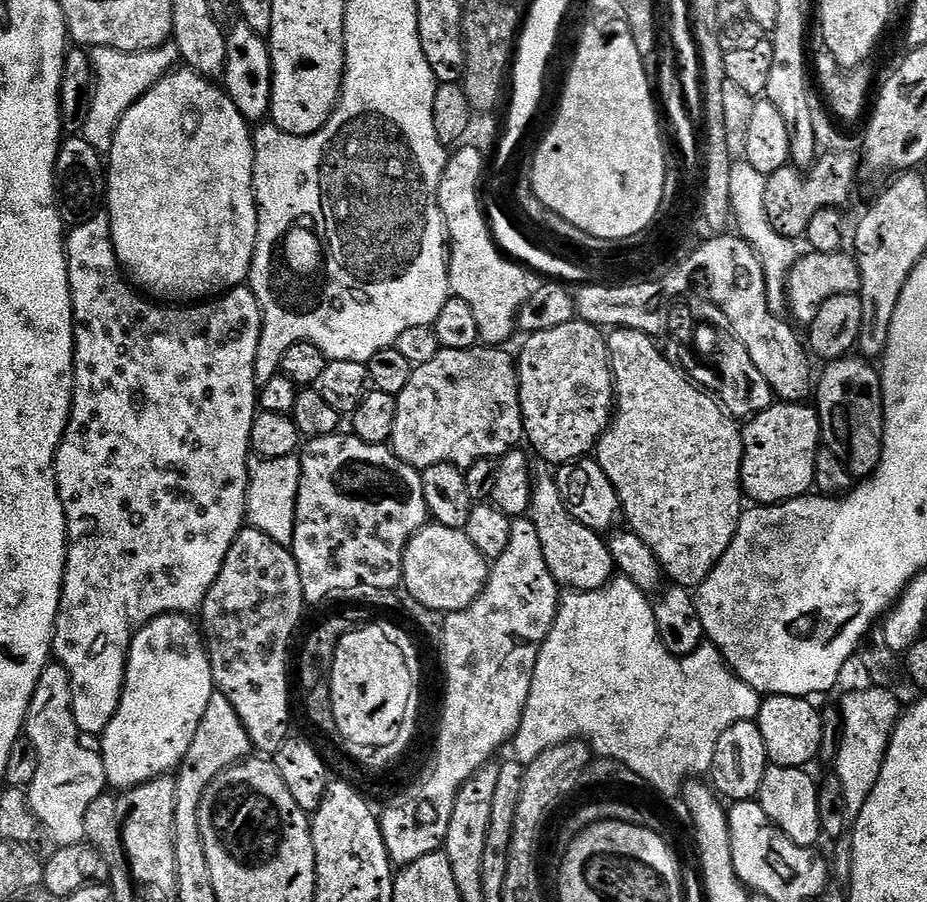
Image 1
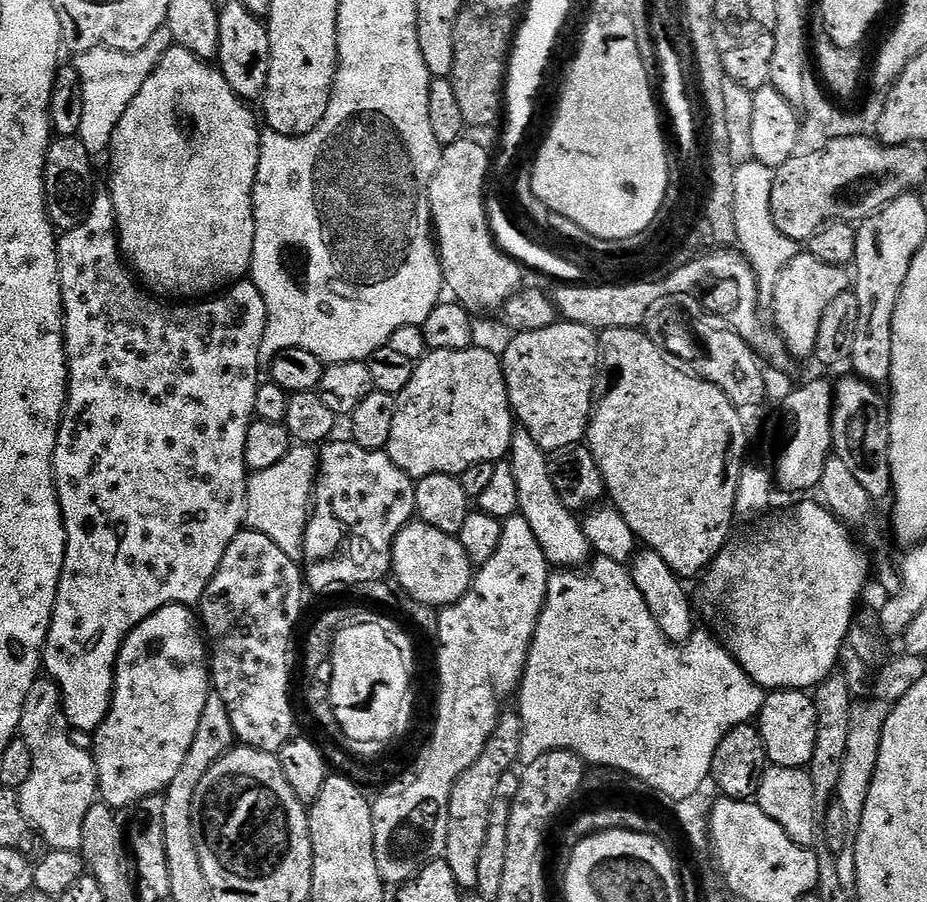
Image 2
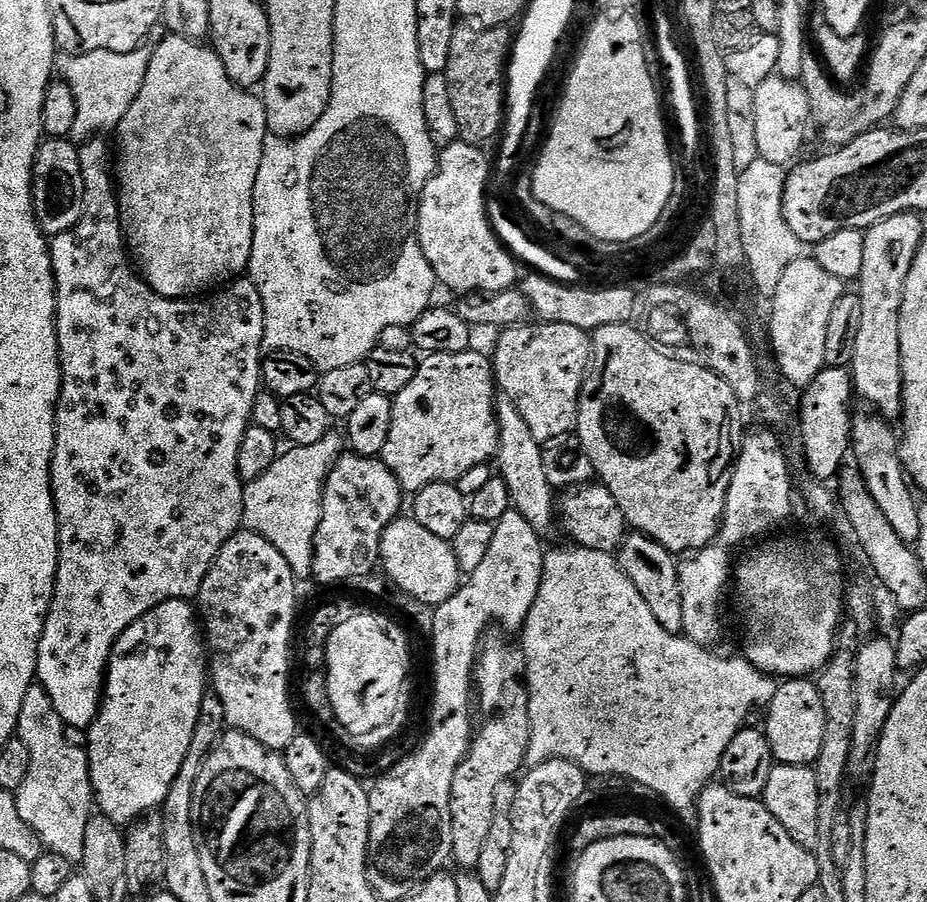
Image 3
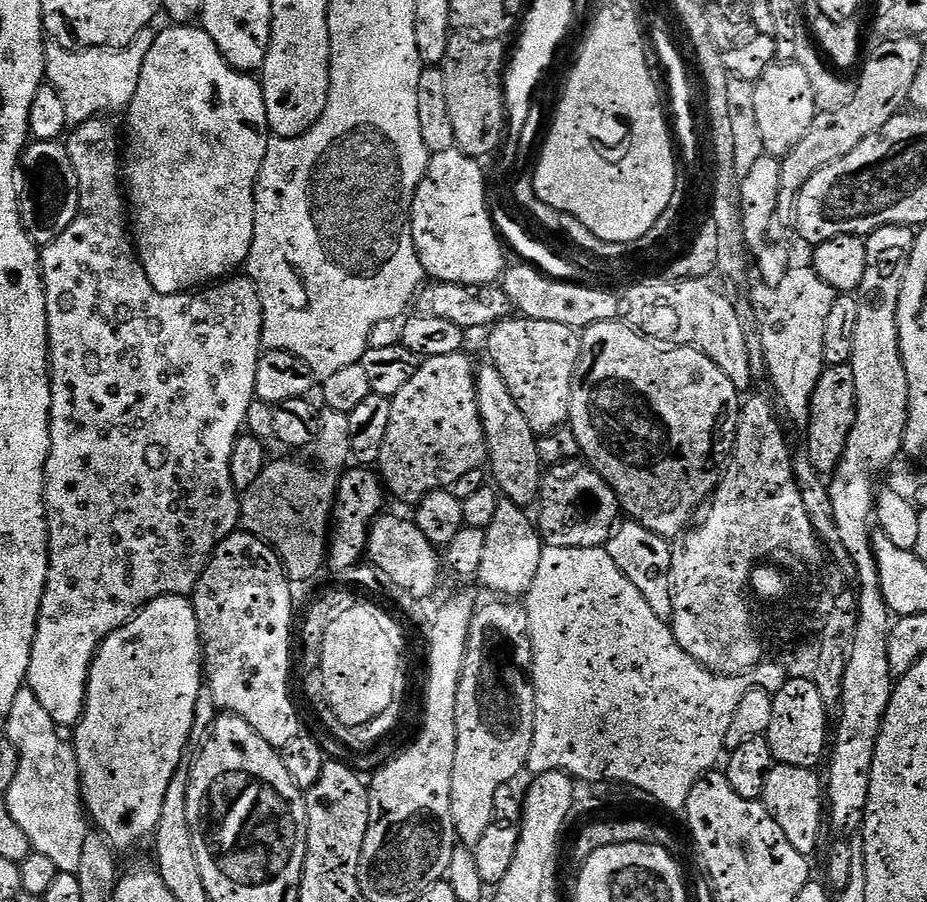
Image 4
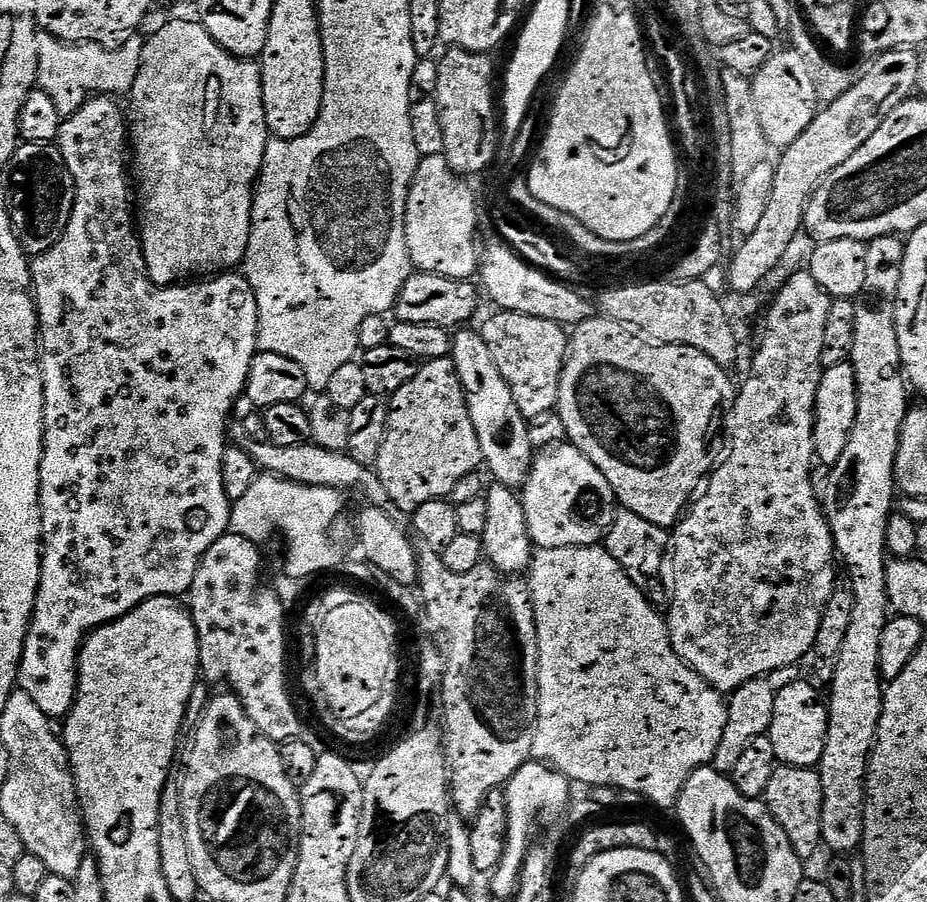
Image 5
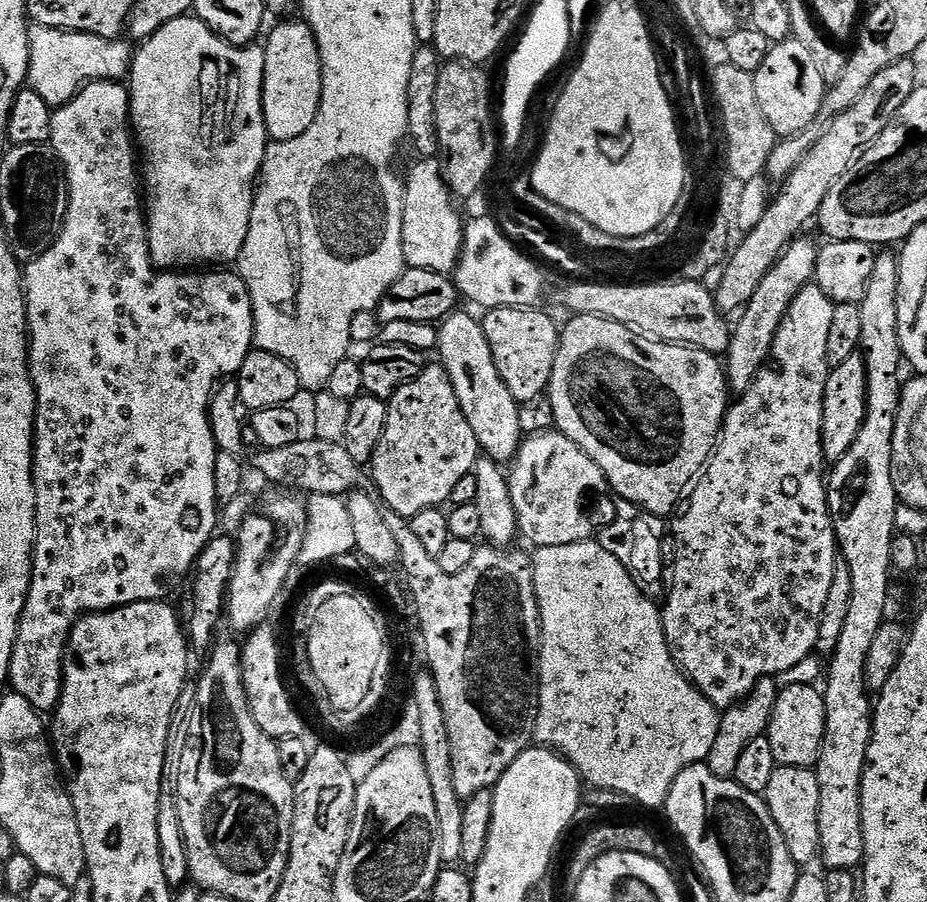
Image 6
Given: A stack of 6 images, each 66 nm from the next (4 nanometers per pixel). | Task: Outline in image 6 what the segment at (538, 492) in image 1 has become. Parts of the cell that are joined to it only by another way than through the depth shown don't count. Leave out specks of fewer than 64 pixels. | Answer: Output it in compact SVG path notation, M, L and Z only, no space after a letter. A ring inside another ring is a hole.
M456 310L439 325L440 337L436 343L440 352L439 363L454 386L454 394L458 394L462 414L466 414L466 422L470 422L470 430L474 430L474 438L480 444L481 453L494 463L504 466L515 461L516 453L520 451L522 433L519 414L522 408L510 390L506 390L506 382L502 382L498 368L494 366L483 323L462 311Z

